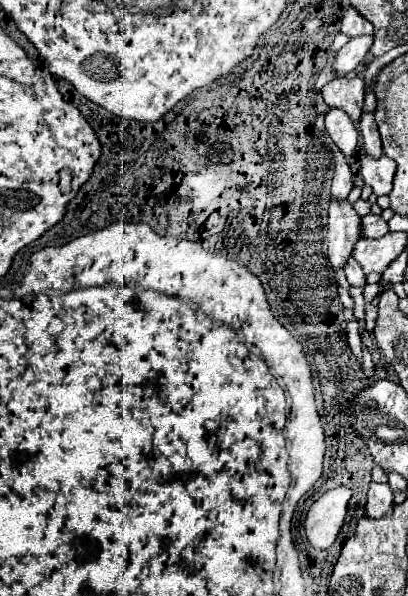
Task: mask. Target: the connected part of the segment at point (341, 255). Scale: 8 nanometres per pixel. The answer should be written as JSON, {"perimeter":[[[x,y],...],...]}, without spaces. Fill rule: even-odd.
{"perimeter":[[[331,200],[329,208],[329,224],[327,224],[327,252],[334,272],[341,270],[349,260],[349,254],[357,240],[361,240],[361,216],[353,210],[353,206],[343,200]]]}

